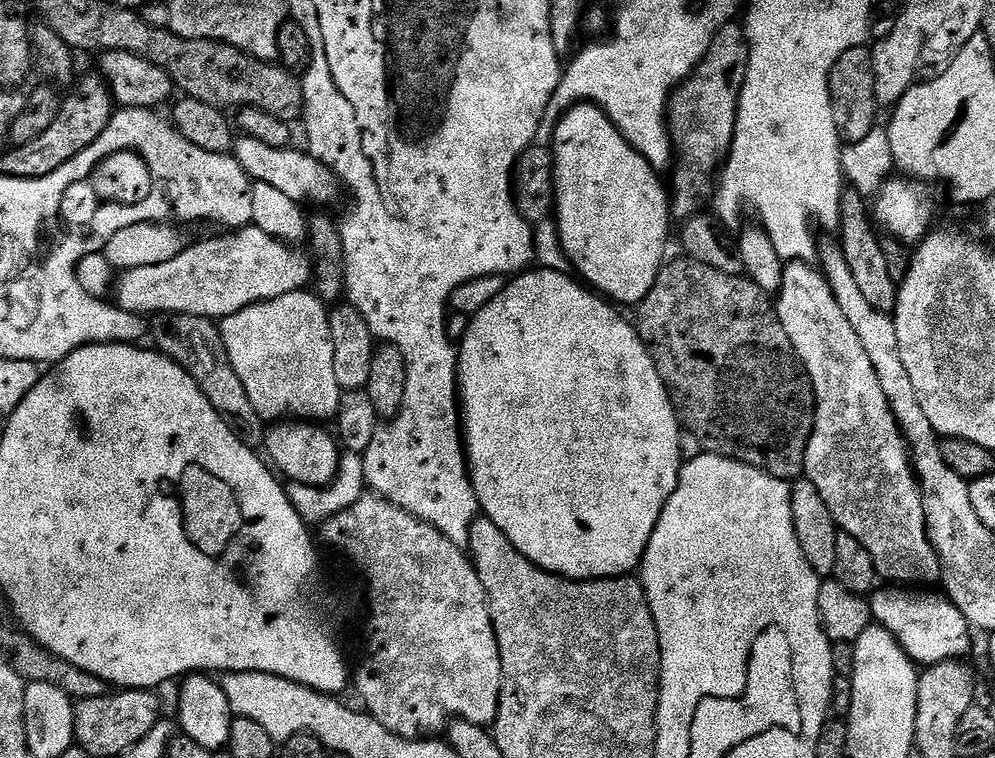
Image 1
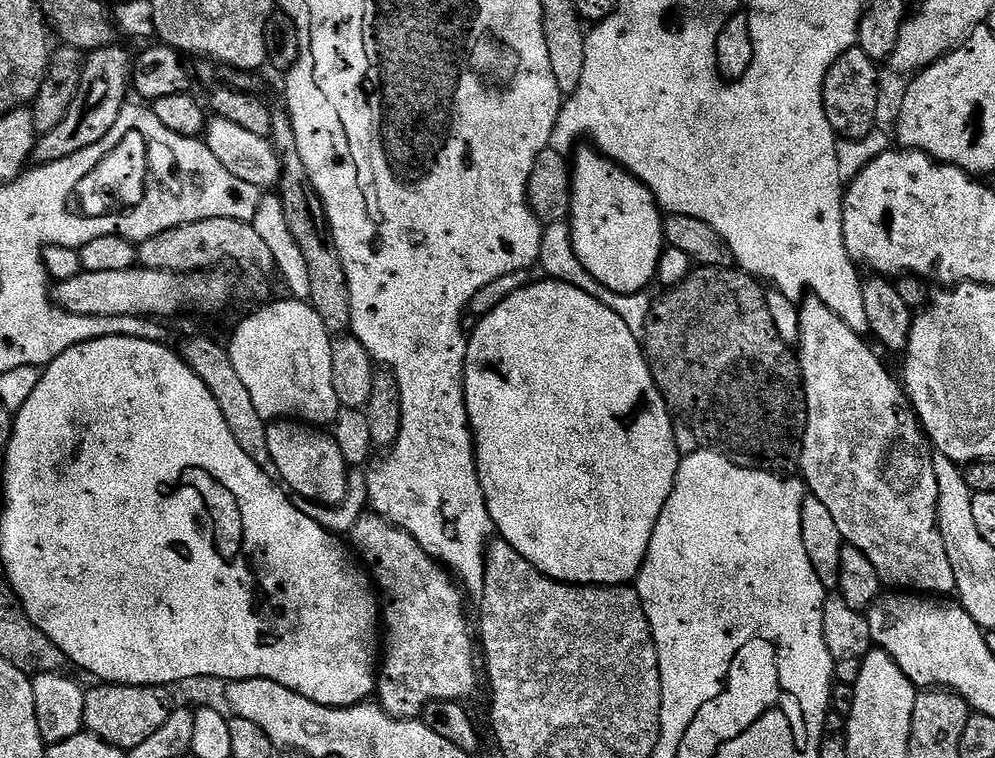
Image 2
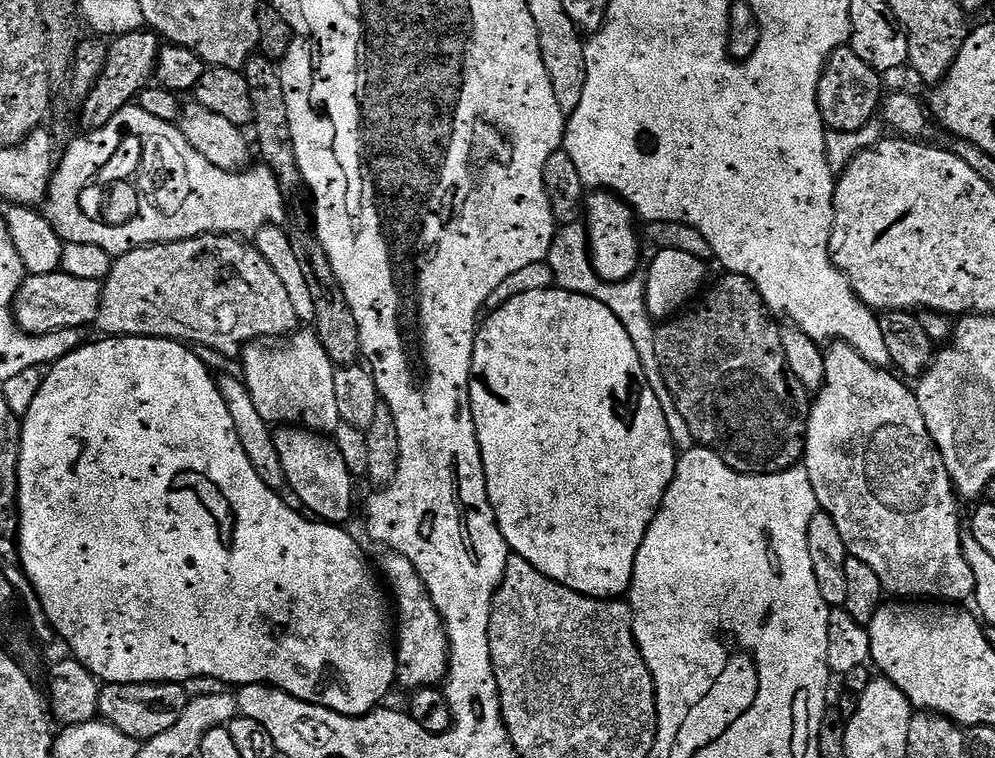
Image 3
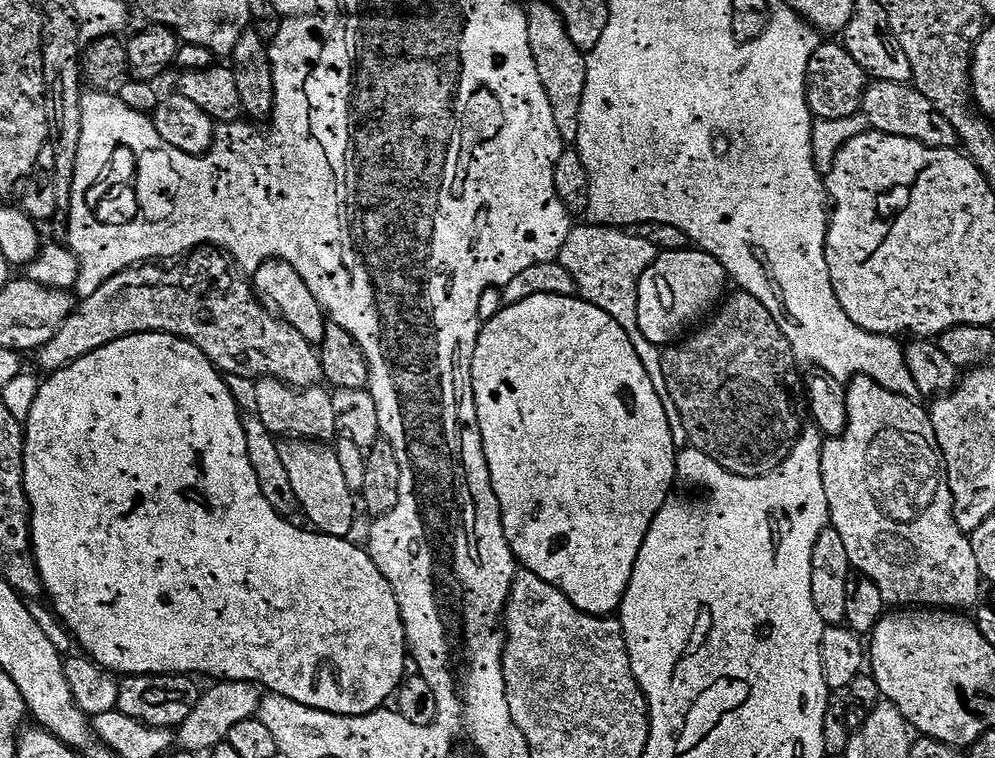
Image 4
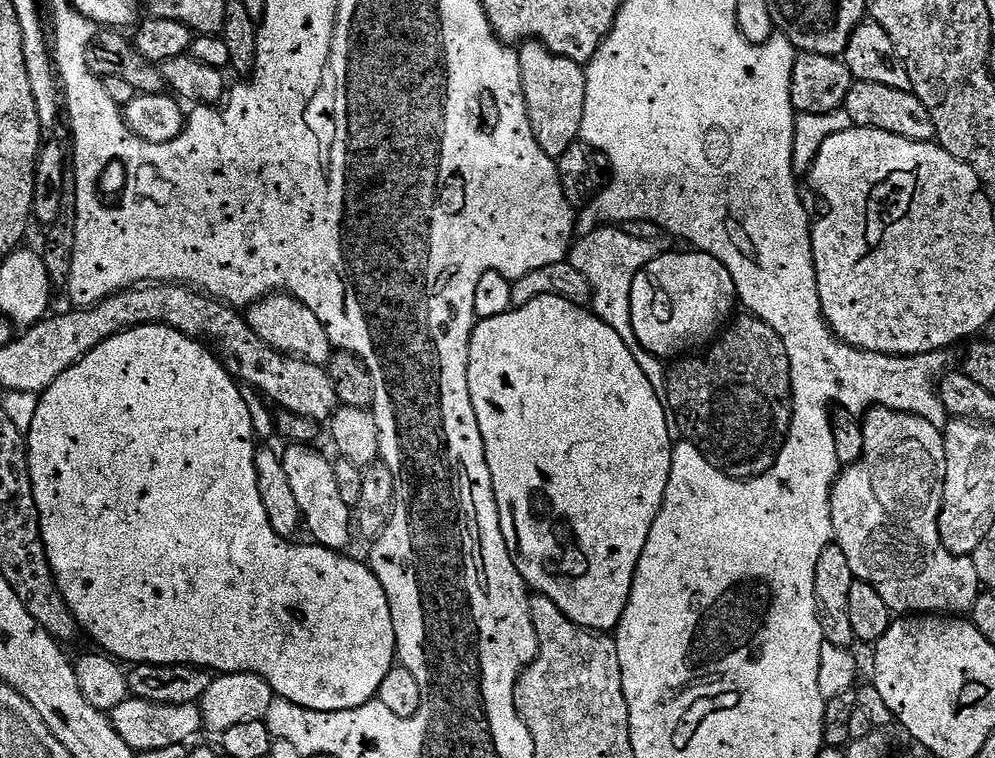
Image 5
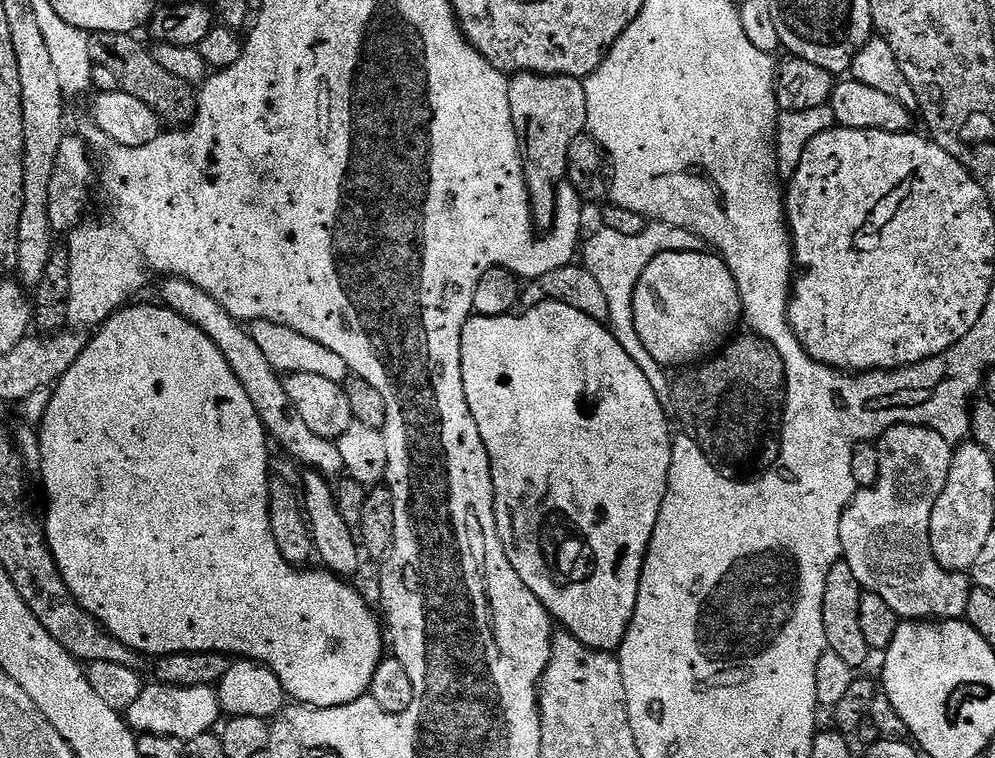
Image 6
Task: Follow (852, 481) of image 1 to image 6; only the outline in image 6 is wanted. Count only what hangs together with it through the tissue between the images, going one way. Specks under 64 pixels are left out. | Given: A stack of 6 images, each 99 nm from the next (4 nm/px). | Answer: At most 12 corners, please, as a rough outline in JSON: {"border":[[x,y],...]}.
{"border":[[878,441],[842,514],[843,563],[909,620],[959,620],[974,587],[930,546],[953,445]]}

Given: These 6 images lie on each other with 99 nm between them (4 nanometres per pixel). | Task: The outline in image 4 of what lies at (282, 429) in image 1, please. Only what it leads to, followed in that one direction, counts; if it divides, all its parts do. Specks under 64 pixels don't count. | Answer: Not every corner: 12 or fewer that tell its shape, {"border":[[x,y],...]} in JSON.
{"border":[[284,438],[278,455],[315,531],[351,537],[358,500],[335,447]]}

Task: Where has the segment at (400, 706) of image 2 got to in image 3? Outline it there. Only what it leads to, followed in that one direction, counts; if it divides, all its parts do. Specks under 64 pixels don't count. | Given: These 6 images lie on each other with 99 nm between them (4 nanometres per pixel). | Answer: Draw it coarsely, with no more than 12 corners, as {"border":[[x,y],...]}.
{"border":[[389,551],[399,687],[439,685],[448,634],[415,566]]}

